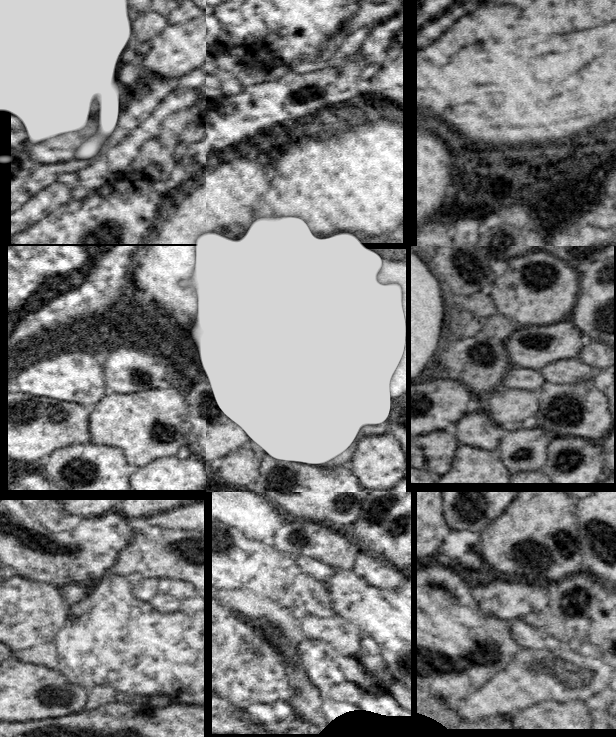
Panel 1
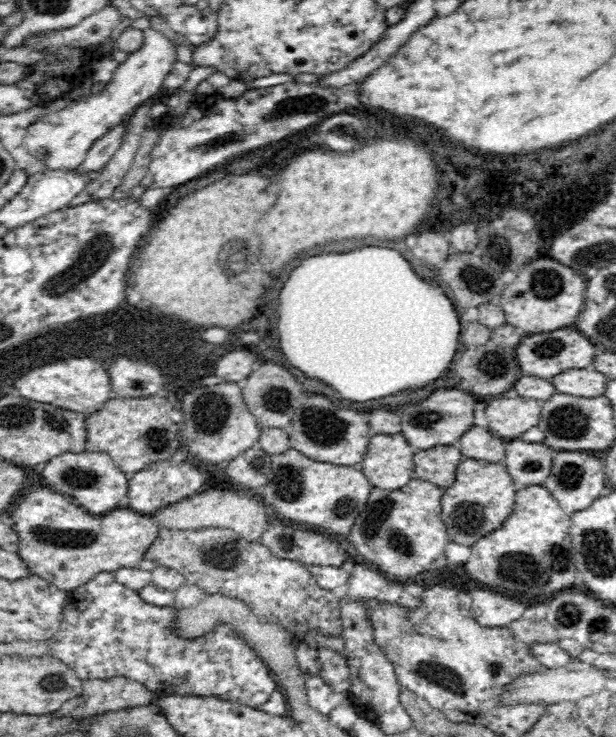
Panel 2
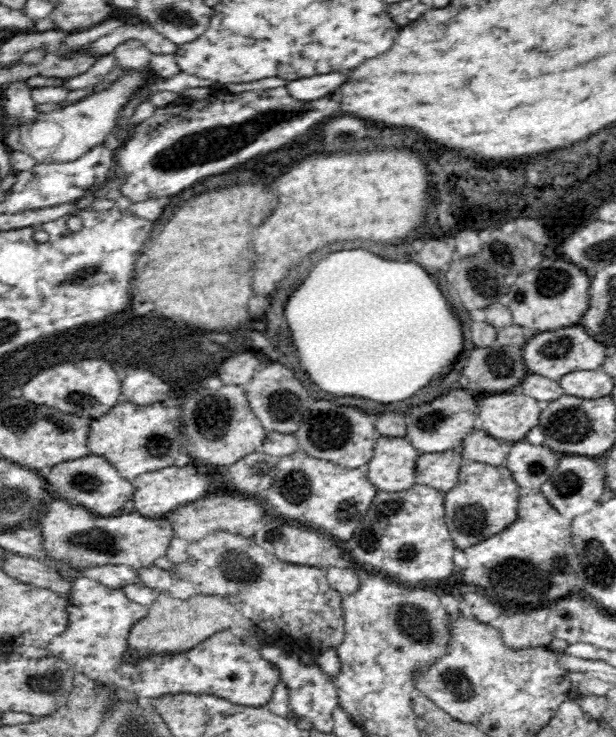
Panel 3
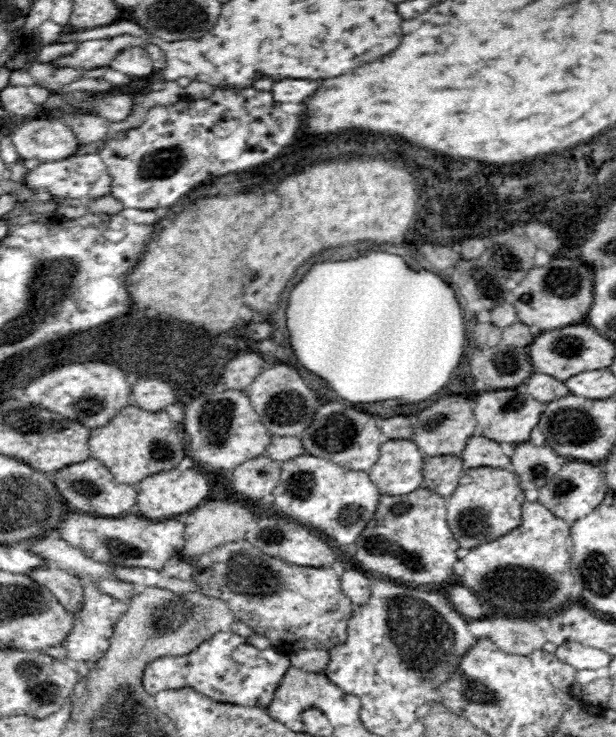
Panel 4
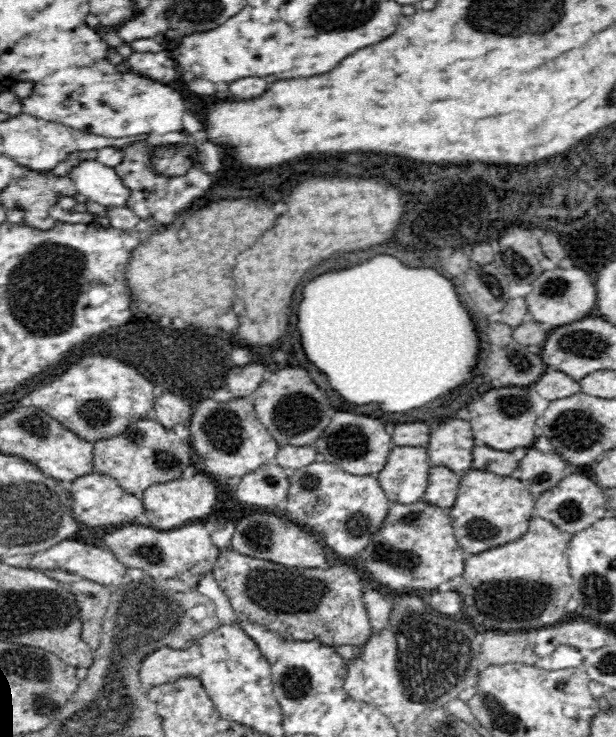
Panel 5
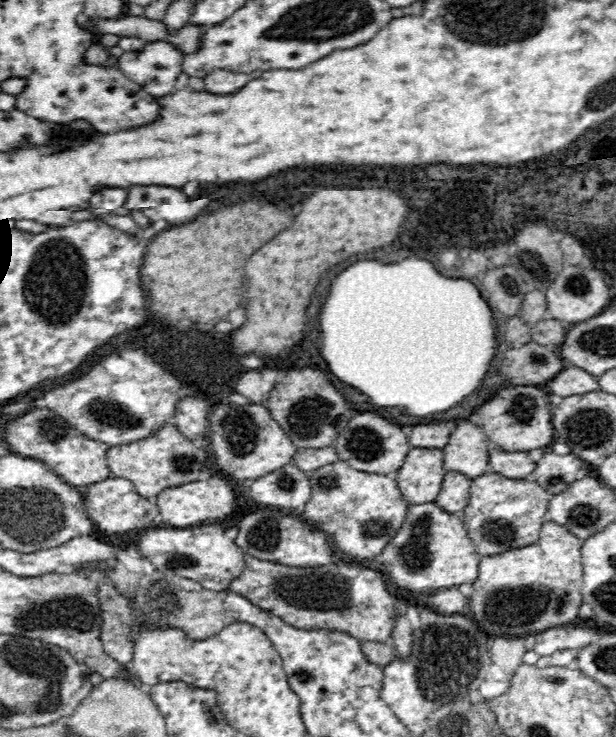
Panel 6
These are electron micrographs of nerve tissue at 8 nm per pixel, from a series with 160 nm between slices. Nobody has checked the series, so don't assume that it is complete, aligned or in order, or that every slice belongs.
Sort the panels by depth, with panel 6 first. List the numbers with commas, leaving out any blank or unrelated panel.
6, 5, 4, 3, 2, 1

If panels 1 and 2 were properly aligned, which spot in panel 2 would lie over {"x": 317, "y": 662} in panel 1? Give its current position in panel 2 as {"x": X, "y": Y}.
{"x": 311, "y": 666}

